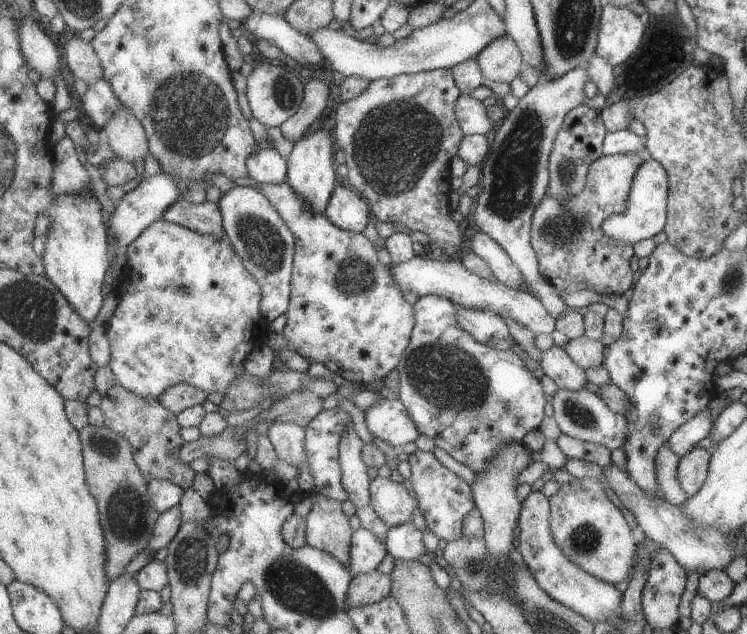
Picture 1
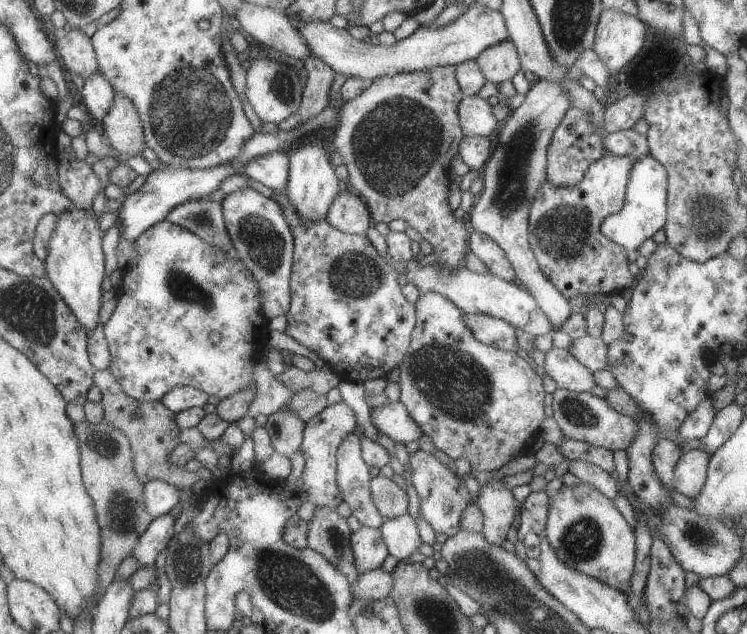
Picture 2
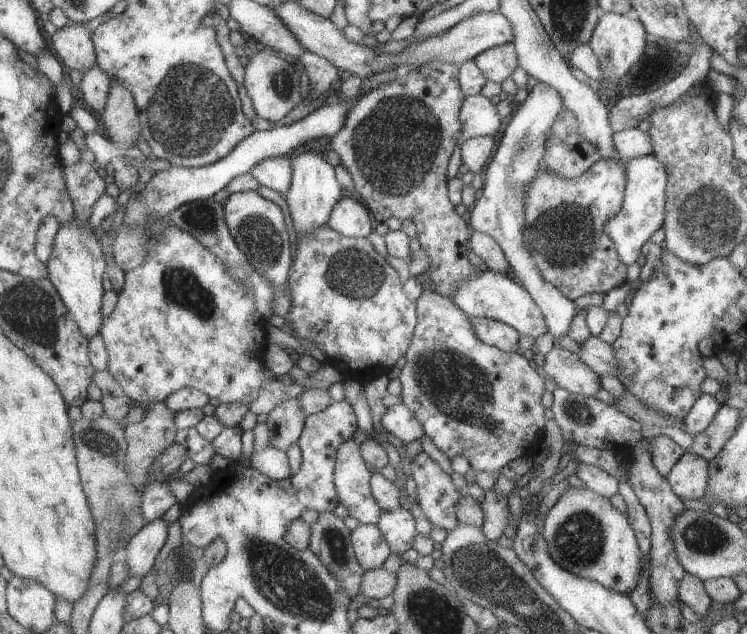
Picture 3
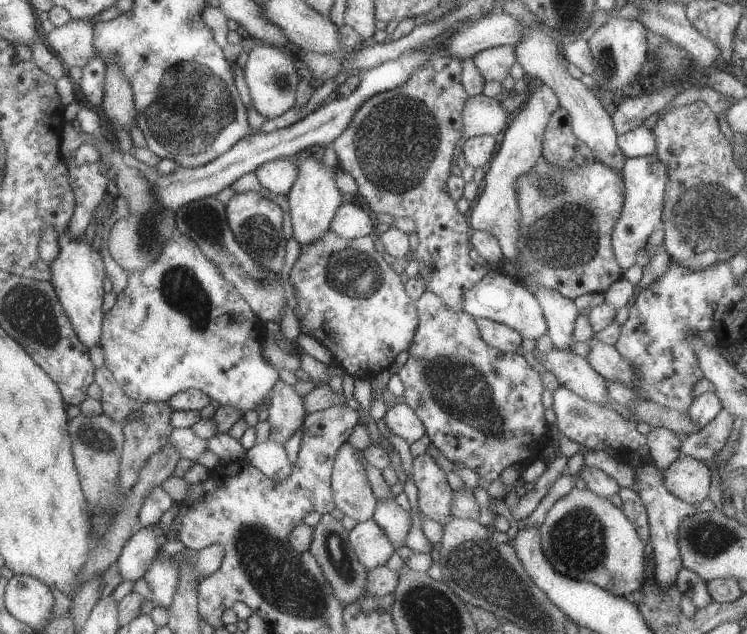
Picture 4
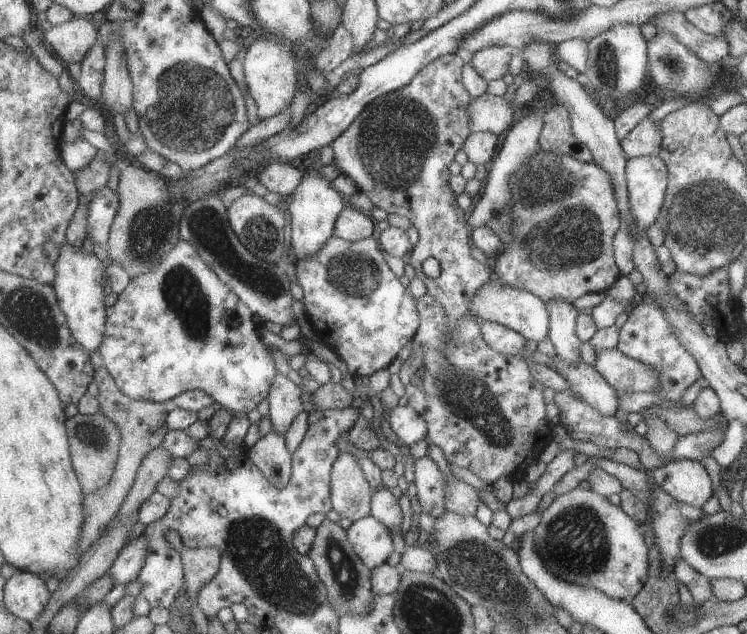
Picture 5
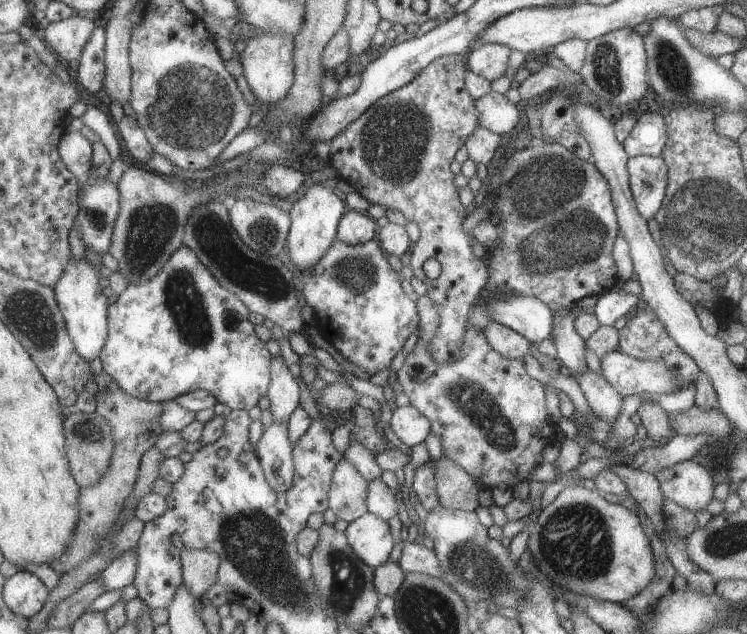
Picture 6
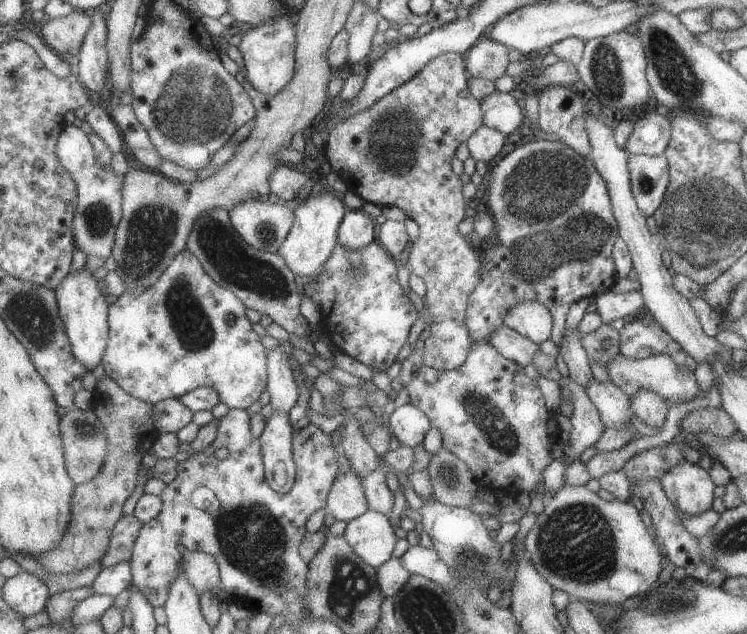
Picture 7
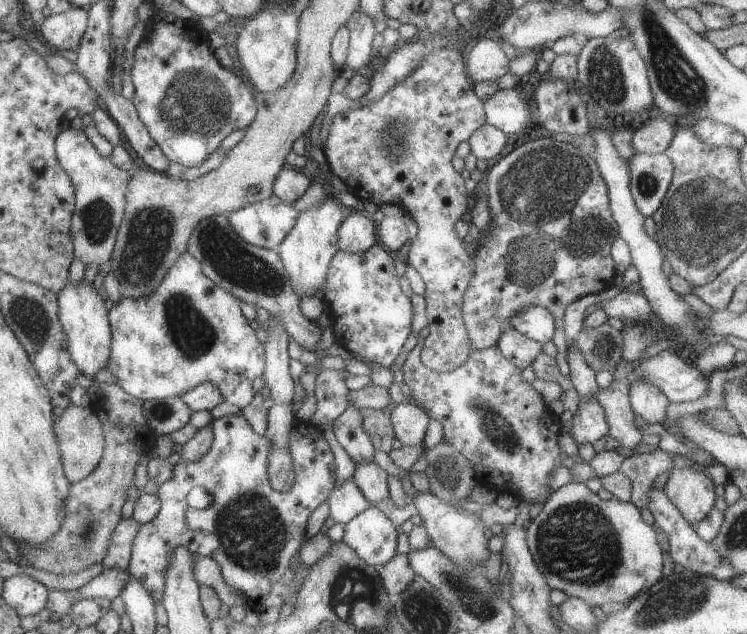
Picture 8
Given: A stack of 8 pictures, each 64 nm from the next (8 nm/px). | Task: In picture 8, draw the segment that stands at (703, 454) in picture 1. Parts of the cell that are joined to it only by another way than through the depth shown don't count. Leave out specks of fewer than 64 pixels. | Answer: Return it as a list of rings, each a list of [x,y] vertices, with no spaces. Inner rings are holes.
[[[696,464],[674,467],[663,489],[690,524],[702,521],[715,507],[717,496],[710,471]]]

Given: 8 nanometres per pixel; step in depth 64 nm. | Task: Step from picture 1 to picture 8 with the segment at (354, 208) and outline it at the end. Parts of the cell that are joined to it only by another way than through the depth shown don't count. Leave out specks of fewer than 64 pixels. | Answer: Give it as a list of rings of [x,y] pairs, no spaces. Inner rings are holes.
[[[354,210],[341,226],[341,250],[366,252],[380,242],[379,227],[365,210]]]

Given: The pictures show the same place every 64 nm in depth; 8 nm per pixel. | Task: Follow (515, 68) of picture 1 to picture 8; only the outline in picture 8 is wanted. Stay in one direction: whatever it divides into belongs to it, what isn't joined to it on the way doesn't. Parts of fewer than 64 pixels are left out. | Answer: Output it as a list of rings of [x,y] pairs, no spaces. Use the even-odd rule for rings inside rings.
[[[480,37],[465,53],[473,83],[496,81],[509,72],[510,58],[500,41]]]

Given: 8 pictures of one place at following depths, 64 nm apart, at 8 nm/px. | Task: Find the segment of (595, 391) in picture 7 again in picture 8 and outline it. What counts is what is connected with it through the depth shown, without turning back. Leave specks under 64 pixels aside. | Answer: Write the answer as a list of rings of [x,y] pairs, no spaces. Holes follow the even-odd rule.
[[[614,379],[607,388],[599,388],[594,400],[598,401],[605,410],[609,434],[621,442],[621,446],[634,449],[641,443],[643,434],[634,421],[636,414],[631,407],[626,380]]]

